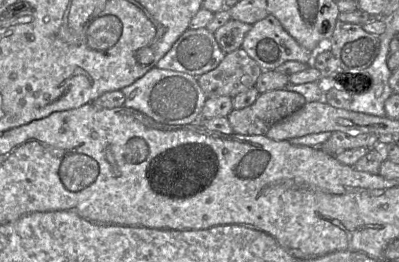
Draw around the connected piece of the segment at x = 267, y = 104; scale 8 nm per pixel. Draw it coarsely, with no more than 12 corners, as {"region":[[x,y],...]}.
{"region":[[285,89],[227,116],[233,134],[266,135],[305,105]]}

